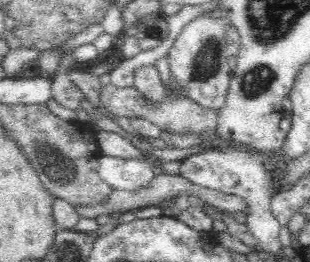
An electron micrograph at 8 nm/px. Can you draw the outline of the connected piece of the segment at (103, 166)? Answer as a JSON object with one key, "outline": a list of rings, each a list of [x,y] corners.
{"outline":[[[103,155],[98,160],[98,175],[113,190],[134,191],[146,187],[155,173],[143,161]]]}

